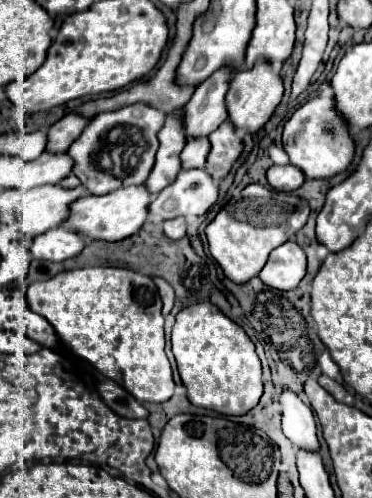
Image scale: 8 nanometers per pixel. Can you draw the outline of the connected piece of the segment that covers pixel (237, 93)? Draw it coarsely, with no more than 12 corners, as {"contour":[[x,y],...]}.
{"contour":[[259,59],[237,71],[227,111],[237,129],[259,131],[281,103],[283,77]]}

